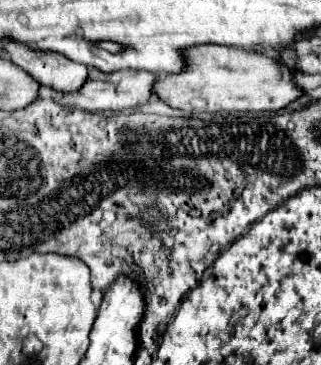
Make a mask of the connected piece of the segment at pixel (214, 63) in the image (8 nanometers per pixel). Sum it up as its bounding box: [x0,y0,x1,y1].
[157,45,303,111]

